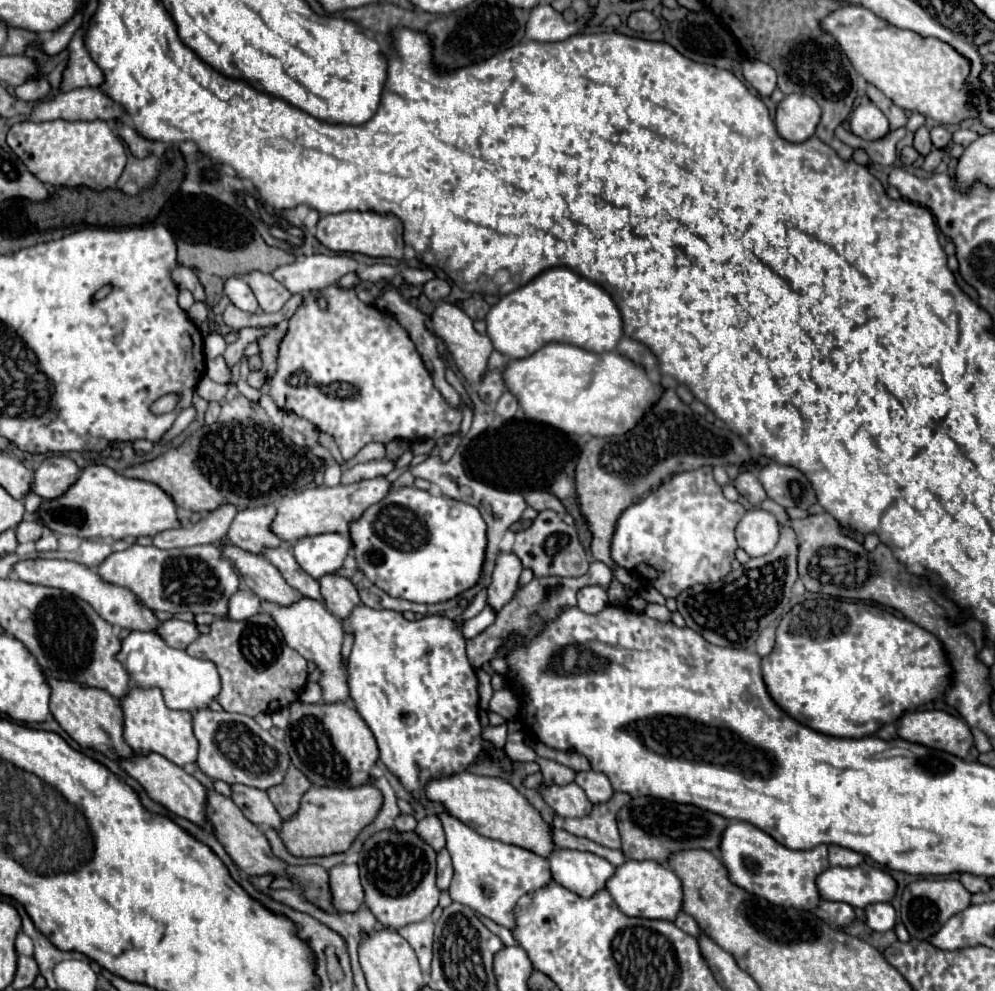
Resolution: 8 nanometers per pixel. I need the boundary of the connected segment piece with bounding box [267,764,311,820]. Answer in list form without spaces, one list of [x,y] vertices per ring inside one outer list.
[[[291,764],[289,770],[287,770],[287,774],[285,774],[285,780],[281,784],[271,786],[267,790],[267,794],[269,794],[269,798],[271,798],[273,806],[275,806],[275,810],[279,812],[279,816],[283,820],[291,818],[297,812],[299,800],[309,790],[309,786],[311,786],[311,782],[305,778],[305,774],[301,774],[301,770],[297,770]]]

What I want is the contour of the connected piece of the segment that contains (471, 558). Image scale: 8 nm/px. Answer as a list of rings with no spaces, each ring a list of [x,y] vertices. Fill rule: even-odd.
[[[399,488],[399,490],[391,490],[381,502],[369,506],[369,510],[365,510],[365,514],[361,514],[361,518],[357,522],[351,522],[349,524],[349,534],[351,534],[351,552],[353,552],[353,558],[359,566],[359,570],[375,584],[379,586],[381,590],[385,590],[389,596],[393,598],[403,598],[403,600],[409,600],[409,602],[425,602],[425,604],[433,604],[433,602],[445,602],[445,600],[451,600],[455,598],[457,594],[465,592],[467,588],[475,586],[479,582],[479,576],[481,576],[481,566],[483,566],[483,560],[485,560],[485,546],[487,546],[487,538],[485,538],[485,522],[479,514],[479,510],[471,504],[465,504],[465,502],[459,502],[459,500],[453,500],[449,496],[439,496],[439,494],[433,494],[433,492],[427,492],[427,490],[419,490],[419,488]]]

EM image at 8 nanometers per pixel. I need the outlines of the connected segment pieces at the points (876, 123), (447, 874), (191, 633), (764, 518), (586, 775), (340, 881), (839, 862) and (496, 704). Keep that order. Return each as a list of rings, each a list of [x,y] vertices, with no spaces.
[[[871,102],[859,104],[851,114],[851,132],[865,140],[883,138],[889,132],[889,120]]]
[[[443,848],[437,852],[437,886],[441,890],[447,890],[451,884],[451,876],[453,876],[451,858],[449,858],[449,852]]]
[[[169,618],[169,620],[161,622],[157,626],[157,630],[153,630],[153,632],[157,632],[171,648],[181,648],[181,650],[185,650],[199,636],[195,624],[183,622],[177,618]]]
[[[753,508],[745,512],[741,522],[737,524],[737,542],[751,558],[765,556],[773,550],[779,538],[777,518],[771,512]]]
[[[577,772],[575,774],[575,784],[581,786],[587,794],[587,798],[593,804],[601,804],[601,802],[609,802],[609,798],[613,796],[613,786],[609,782],[609,778],[605,778],[605,774],[601,772]]]
[[[357,864],[333,866],[329,870],[329,886],[333,894],[333,906],[339,912],[355,912],[365,900]]]
[[[829,846],[829,864],[831,866],[859,866],[863,862],[863,854],[843,848],[843,846]]]
[[[503,688],[503,690],[495,692],[493,698],[489,700],[489,710],[501,714],[505,720],[511,720],[519,714],[519,702],[509,688]]]

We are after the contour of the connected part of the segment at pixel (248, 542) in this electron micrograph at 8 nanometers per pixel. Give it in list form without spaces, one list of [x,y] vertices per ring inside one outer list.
[[[275,504],[259,506],[253,510],[241,510],[231,526],[229,526],[229,540],[253,554],[261,554],[265,548],[277,548],[281,540],[269,530],[269,522],[275,516]]]

